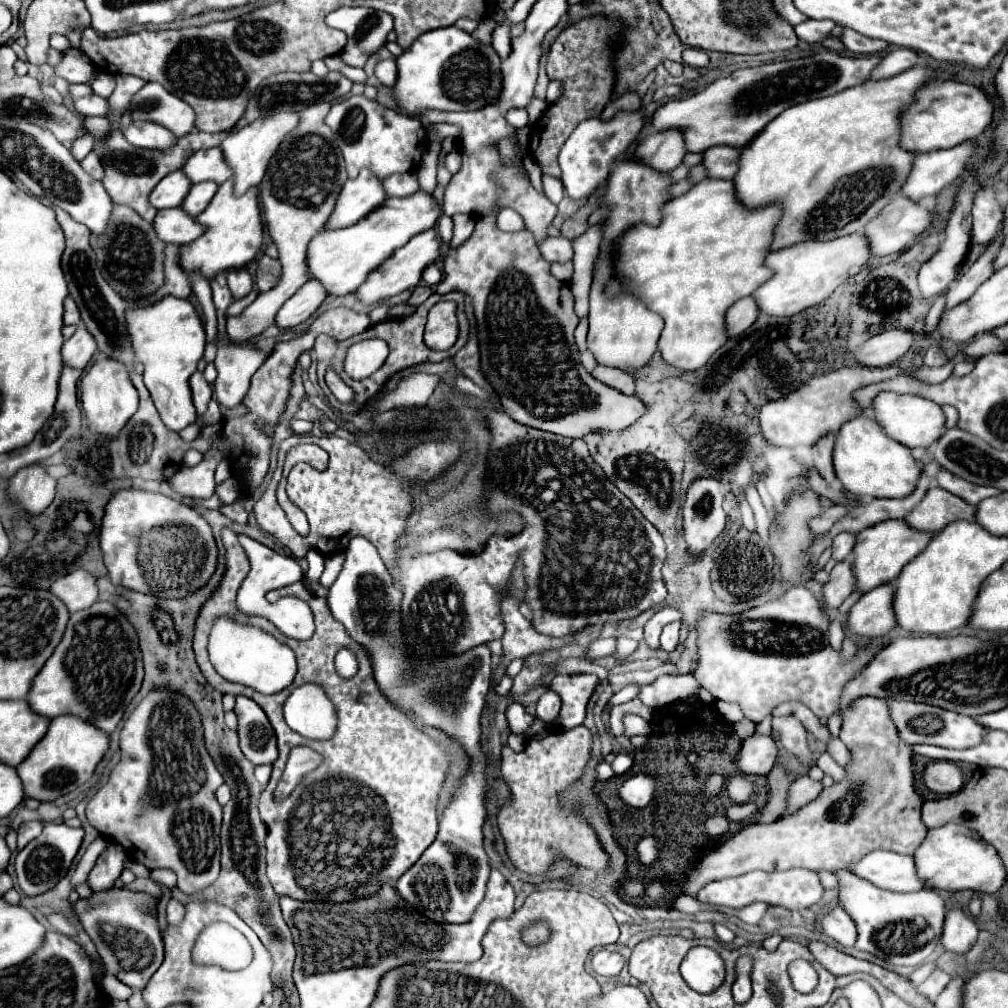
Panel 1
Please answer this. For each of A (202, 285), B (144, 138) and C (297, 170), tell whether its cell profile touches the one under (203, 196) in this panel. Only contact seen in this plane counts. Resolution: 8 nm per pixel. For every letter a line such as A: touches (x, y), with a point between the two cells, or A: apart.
A: apart
B: apart
C: apart

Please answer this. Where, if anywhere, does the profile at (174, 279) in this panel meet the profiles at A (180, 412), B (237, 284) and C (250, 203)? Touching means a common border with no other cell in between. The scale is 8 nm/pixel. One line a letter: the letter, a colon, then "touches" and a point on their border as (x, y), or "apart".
A: touches (175, 296)
B: apart
C: touches (181, 265)

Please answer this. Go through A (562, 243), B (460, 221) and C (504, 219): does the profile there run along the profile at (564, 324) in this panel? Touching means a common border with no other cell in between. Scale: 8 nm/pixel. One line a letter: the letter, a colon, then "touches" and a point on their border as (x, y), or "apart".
A: touches (543, 256)
B: touches (467, 239)
C: touches (504, 230)

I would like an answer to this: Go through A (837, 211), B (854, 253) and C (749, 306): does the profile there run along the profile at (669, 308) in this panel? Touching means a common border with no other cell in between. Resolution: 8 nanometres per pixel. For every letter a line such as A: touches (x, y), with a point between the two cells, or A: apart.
A: touches (758, 208)
B: touches (769, 268)
C: touches (727, 311)

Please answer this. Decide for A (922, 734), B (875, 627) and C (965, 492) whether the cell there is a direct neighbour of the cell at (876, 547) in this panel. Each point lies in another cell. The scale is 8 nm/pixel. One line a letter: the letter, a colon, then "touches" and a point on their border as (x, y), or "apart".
A: apart
B: touches (877, 586)
C: apart

